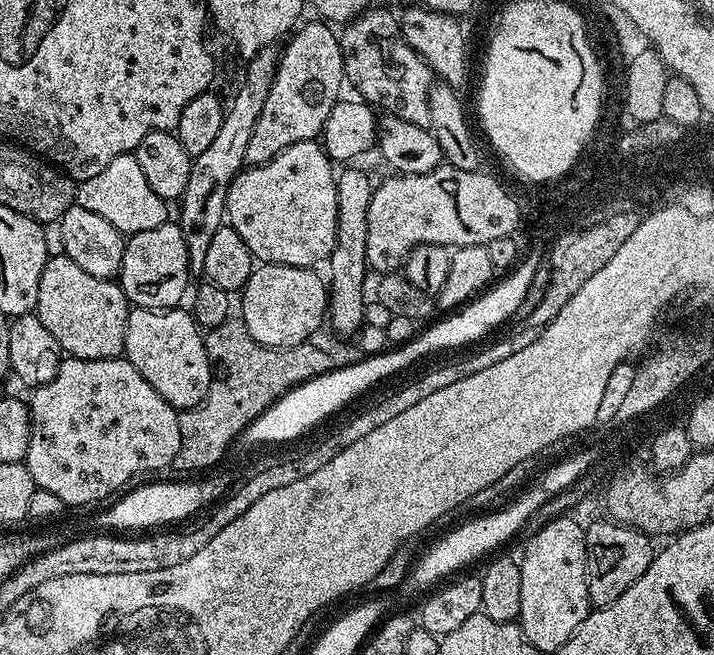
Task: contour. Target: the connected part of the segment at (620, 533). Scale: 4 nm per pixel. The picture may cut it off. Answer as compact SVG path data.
M599 518L585 527L584 541L588 555L588 602L592 608L601 608L614 602L614 598L622 598L622 594L646 574L654 555L653 541L647 532L639 532L611 518Z

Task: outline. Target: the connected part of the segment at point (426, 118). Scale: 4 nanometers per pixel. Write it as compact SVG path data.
M379 6L368 8L339 29L338 39L345 77L367 103L384 108L380 110L387 115L414 122L414 126L431 129L428 95L434 83L432 69L406 42L395 11L387 12Z

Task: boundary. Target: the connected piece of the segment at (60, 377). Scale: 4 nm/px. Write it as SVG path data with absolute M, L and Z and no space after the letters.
M73 356L61 359L58 366L58 374L54 374L54 378L50 382L46 382L42 387L35 389L31 395L32 429L30 430L30 446L26 457L30 478L36 483L37 488L50 490L50 494L55 494L56 497L62 498L62 502L69 509L80 508L83 504L96 504L99 500L106 499L107 496L110 496L109 498L115 497L125 487L128 479L134 475L156 472L159 468L165 467L167 469L172 465L174 458L178 454L178 446L180 445L180 412L172 408L170 402L166 402L166 398L162 398L162 394L158 394L158 390L154 390L154 386L150 386L150 382L146 382L146 378L142 378L142 374L138 374L138 370L134 370L134 366L127 358L83 360Z

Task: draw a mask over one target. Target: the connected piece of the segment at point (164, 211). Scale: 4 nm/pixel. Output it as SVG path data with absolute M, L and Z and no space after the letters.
M132 154L114 158L114 162L110 162L106 170L94 174L94 178L79 181L76 186L75 204L82 206L82 210L91 210L101 218L106 218L110 226L128 236L138 234L142 230L154 230L154 226L162 226L170 220L169 205L162 198L158 198L158 194L154 194L154 189L146 183L142 169Z

